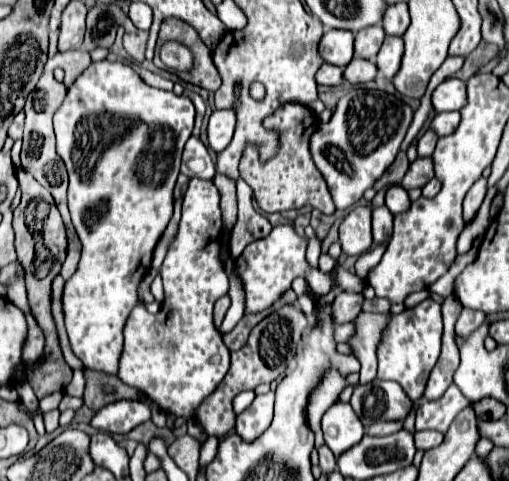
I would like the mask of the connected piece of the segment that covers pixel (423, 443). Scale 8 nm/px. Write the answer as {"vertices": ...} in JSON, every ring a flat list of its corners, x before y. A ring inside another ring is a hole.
{"vertices":[[416,431,414,433,416,449,420,449,420,451,428,451,428,449,440,445,442,439,444,439,444,435,440,431]]}

